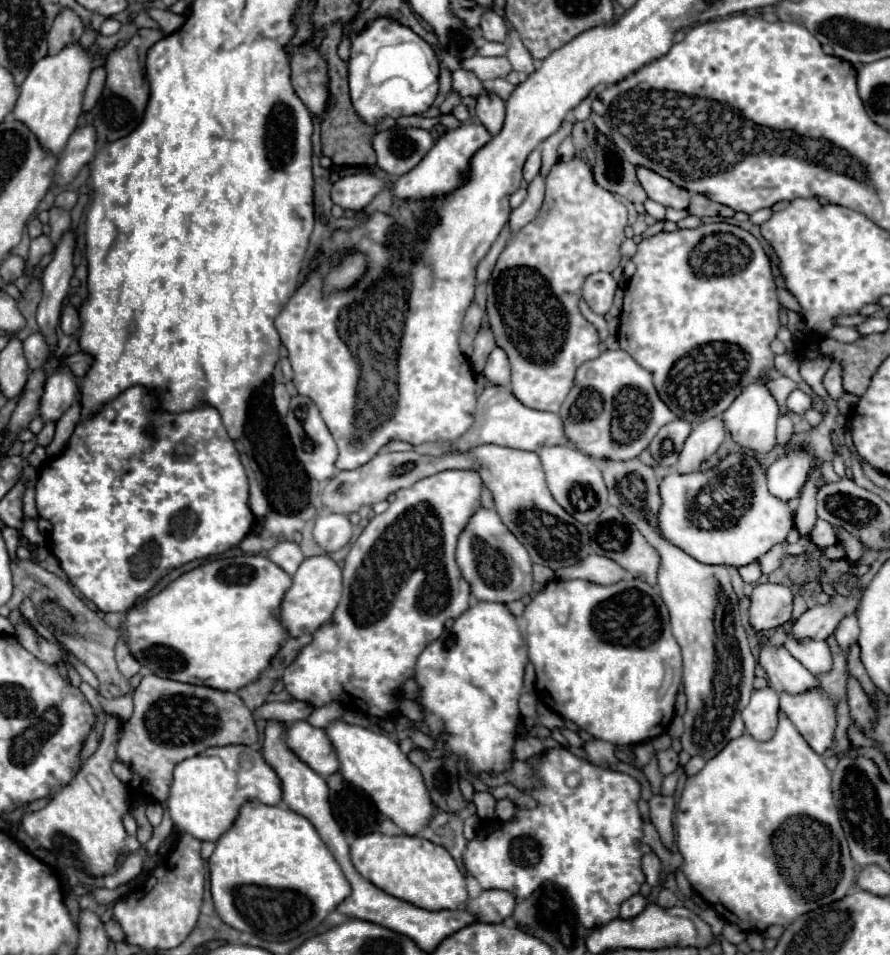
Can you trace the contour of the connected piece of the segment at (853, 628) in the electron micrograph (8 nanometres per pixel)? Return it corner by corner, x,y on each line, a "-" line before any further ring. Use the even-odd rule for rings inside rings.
854,614
852,616
846,616
838,624
838,628
834,632
834,638
836,638
836,642
838,642
838,646
840,646
840,650
842,650
844,656
848,656
848,652
850,652
852,644
856,642
858,634
860,634
860,630
858,630
858,620
856,620

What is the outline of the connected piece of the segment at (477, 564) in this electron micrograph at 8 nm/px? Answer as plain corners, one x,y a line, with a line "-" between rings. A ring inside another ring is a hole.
478,508
456,546
456,566
462,578
470,584
470,592
476,600
484,602
514,602
530,594
532,590
532,562
526,548
506,530
494,508

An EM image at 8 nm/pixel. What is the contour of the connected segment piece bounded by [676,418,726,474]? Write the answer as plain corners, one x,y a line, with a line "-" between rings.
710,418
694,426
692,434
684,442
682,454
676,464
678,474
690,474
700,470
702,462
706,462
722,444
726,436
726,428
720,418

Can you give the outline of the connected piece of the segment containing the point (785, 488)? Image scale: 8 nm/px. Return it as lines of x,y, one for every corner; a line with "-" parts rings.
788,450
786,456
778,458
768,470
766,470
766,480
768,480
768,490
782,502
794,500
810,470
810,454
806,450

